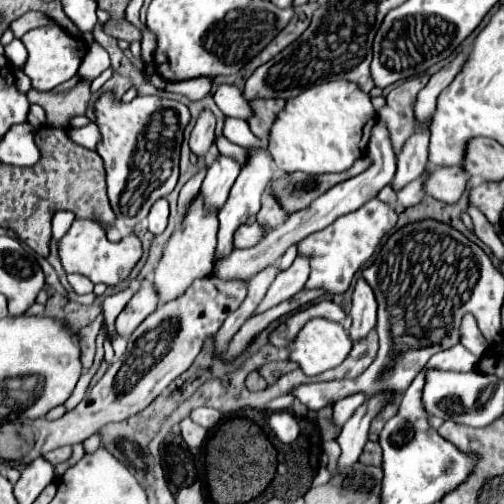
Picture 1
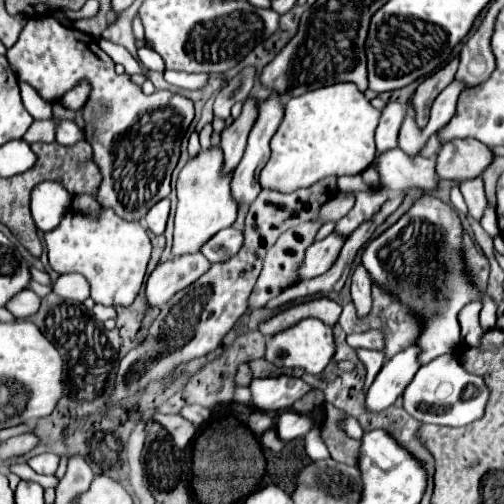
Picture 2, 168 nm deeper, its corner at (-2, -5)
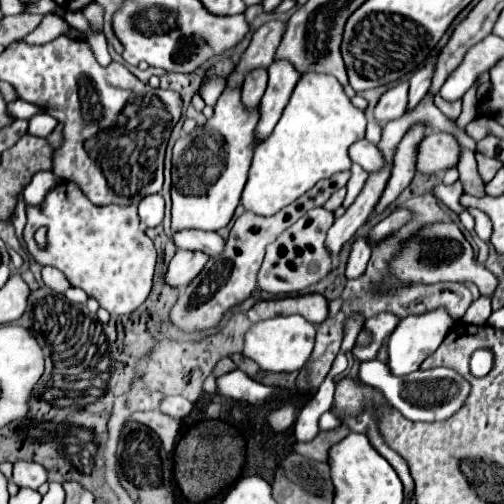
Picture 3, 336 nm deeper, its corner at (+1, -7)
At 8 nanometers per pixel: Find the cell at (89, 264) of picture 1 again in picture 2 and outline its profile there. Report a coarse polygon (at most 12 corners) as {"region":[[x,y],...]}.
{"region":[[69,208],[43,234],[51,268],[131,306],[151,258],[139,222]]}

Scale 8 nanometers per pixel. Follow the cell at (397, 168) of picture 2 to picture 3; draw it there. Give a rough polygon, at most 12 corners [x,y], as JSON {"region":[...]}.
{"region":[[368,140],[352,144],[352,162],[368,174],[386,168],[386,158]]}

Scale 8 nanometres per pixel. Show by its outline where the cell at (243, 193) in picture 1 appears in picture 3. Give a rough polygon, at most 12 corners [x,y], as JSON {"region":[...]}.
{"region":[[292,64],[268,66],[254,146],[272,134],[300,76]]}

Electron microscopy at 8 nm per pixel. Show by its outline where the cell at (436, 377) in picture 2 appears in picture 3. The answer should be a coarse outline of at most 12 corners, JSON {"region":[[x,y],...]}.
{"region":[[362,362],[376,386],[412,422],[448,420],[470,382],[452,368],[392,376],[384,362]]}

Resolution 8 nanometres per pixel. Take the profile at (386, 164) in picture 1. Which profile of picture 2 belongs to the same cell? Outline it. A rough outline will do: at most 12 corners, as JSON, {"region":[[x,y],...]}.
{"region":[[401,102],[385,104],[375,144],[379,154],[397,146],[405,106]]}

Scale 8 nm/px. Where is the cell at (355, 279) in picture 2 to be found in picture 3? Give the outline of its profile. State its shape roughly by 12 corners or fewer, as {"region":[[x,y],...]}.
{"region":[[366,238],[352,244],[346,278],[360,278],[370,258]]}

